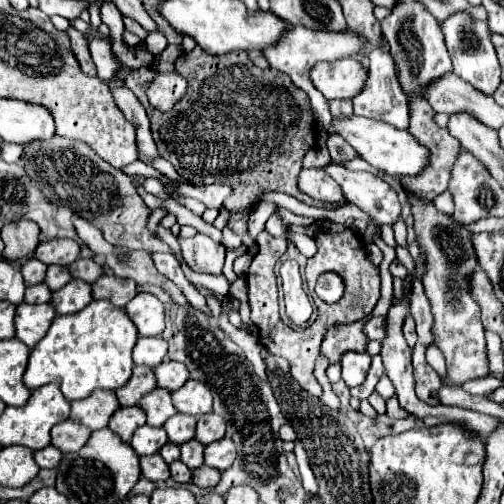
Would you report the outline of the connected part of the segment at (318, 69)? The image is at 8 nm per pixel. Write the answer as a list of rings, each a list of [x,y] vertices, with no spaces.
[[[342,58],[334,62],[316,64],[310,70],[310,80],[326,100],[354,98],[366,82],[366,70],[356,58]]]

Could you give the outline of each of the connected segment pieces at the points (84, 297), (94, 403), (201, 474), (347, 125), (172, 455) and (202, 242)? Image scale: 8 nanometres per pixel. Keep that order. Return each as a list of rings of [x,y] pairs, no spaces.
[[[70,280],[64,288],[52,294],[50,304],[56,314],[76,314],[92,302],[92,286],[84,280]]]
[[[94,390],[88,398],[72,402],[70,420],[84,424],[92,430],[100,430],[108,426],[110,416],[120,408],[116,394],[112,390]]]
[[[200,466],[198,470],[194,470],[194,478],[192,478],[192,482],[198,488],[214,488],[218,480],[220,480],[220,472],[210,466]]]
[[[352,114],[352,116],[332,118],[332,130],[340,134],[358,152],[360,158],[364,158],[368,164],[390,176],[416,176],[430,162],[430,152],[424,146],[420,146],[414,140],[414,136],[410,136],[408,130],[398,130],[386,122]]]
[[[166,442],[162,446],[162,450],[160,450],[160,456],[170,464],[170,462],[174,462],[174,460],[180,458],[180,446],[178,444],[172,444],[172,442]]]
[[[198,234],[194,238],[178,238],[185,262],[194,272],[222,274],[224,246],[216,244],[210,236]]]

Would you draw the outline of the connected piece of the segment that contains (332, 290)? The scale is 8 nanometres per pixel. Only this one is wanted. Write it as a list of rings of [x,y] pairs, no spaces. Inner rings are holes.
[[[326,272],[326,274],[322,274],[322,276],[318,278],[316,294],[318,294],[324,302],[328,302],[328,304],[338,302],[338,300],[342,298],[344,290],[344,280],[336,272]]]

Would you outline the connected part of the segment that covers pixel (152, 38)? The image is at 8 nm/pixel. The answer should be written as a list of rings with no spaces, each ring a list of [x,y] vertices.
[[[150,32],[150,34],[146,36],[144,44],[146,44],[146,50],[148,50],[148,52],[152,52],[154,56],[158,56],[158,54],[168,46],[166,38],[164,38],[160,32]]]

